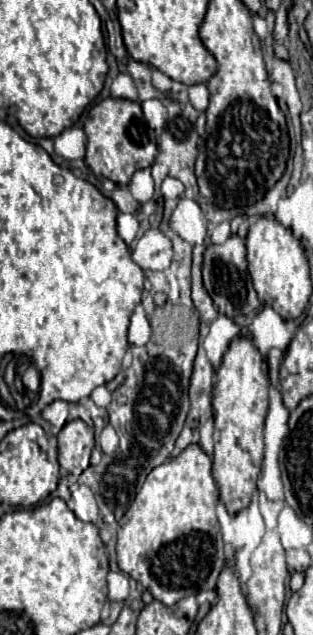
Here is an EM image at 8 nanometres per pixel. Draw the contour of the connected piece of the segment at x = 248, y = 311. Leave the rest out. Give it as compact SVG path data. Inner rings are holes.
M237 234L229 236L225 244L209 244L205 254L203 254L203 284L215 302L217 310L229 318L233 318L243 334L249 334L247 328L251 324L251 318L255 310L261 306L257 292L253 288L249 270L247 270L247 260L245 260L245 240L239 238Z

